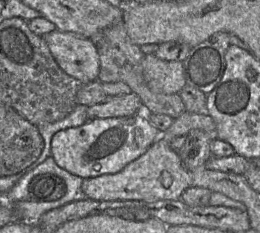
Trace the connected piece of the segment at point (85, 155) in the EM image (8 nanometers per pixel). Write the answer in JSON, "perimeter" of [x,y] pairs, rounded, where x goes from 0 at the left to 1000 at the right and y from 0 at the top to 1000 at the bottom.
{"perimeter":[[[558,485],[512,498],[354,511],[304,545],[231,558],[196,601],[196,670],[219,708],[315,768],[438,747],[550,665],[615,567]]]}

